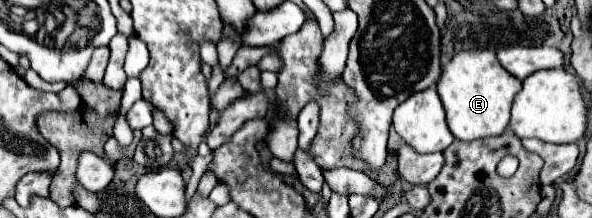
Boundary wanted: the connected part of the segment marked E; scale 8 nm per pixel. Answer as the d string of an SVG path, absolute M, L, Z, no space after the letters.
M473 49L457 53L447 65L443 65L437 93L447 113L447 125L455 139L475 141L483 137L503 135L509 125L509 111L513 97L519 93L521 81L503 71L491 49Z

